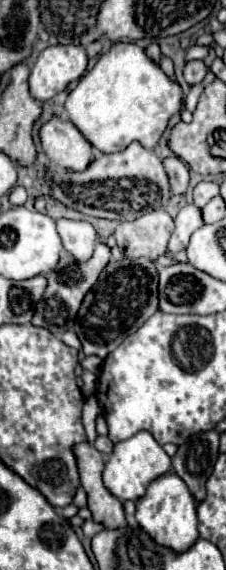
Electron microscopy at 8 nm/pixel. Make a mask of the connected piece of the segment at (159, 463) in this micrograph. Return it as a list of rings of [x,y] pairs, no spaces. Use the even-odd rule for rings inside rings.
[[[137,433],[129,441],[121,441],[115,445],[113,455],[107,459],[103,471],[105,487],[119,499],[119,501],[137,501],[145,495],[147,487],[157,479],[171,473],[171,457],[163,451],[163,447],[153,439],[151,433]]]

